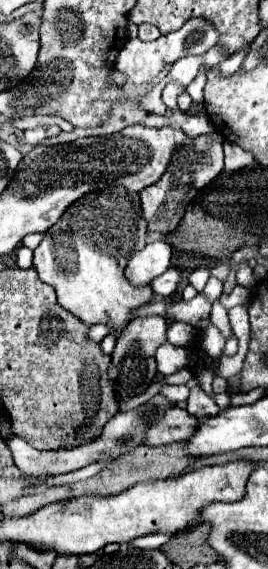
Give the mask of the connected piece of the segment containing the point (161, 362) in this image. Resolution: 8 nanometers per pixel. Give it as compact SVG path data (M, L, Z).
M164 342L156 352L156 364L158 374L170 376L182 368L186 368L190 362L190 352L186 348L176 348L170 342Z

